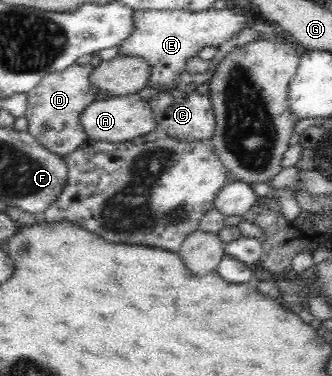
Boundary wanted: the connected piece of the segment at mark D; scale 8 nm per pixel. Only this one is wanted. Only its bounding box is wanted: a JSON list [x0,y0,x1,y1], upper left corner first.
[27,64,98,158]

